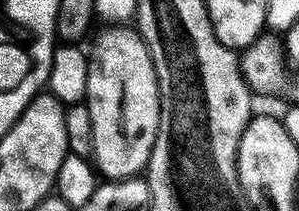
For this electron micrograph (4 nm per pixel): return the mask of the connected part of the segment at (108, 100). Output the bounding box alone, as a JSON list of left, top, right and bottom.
[85,33,161,181]

